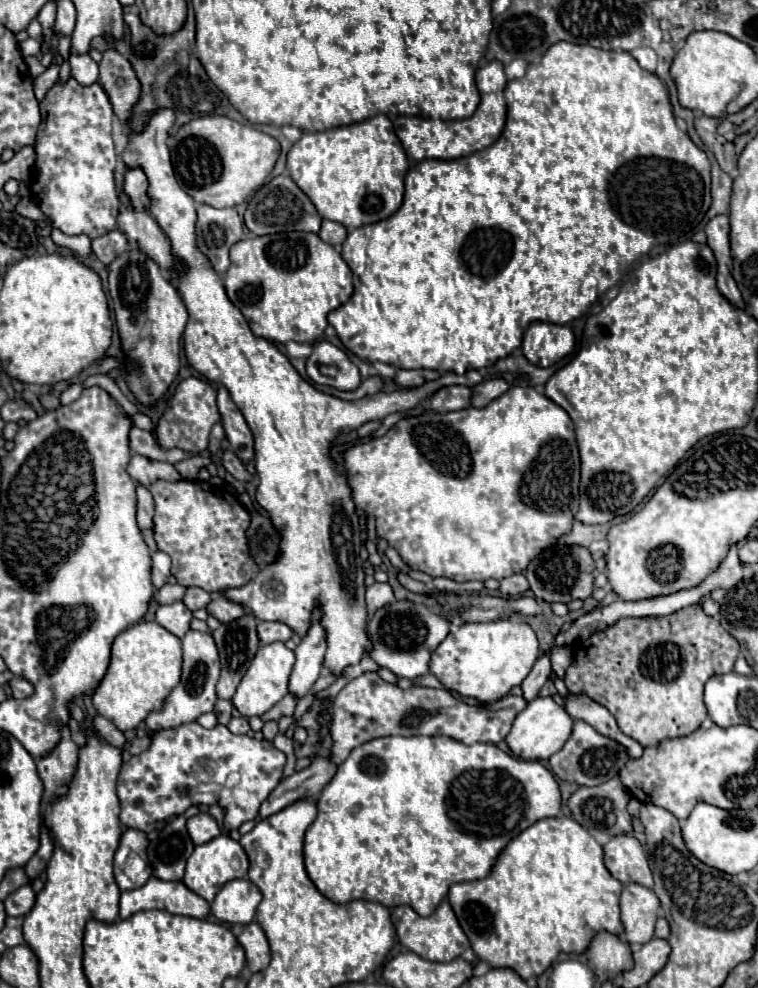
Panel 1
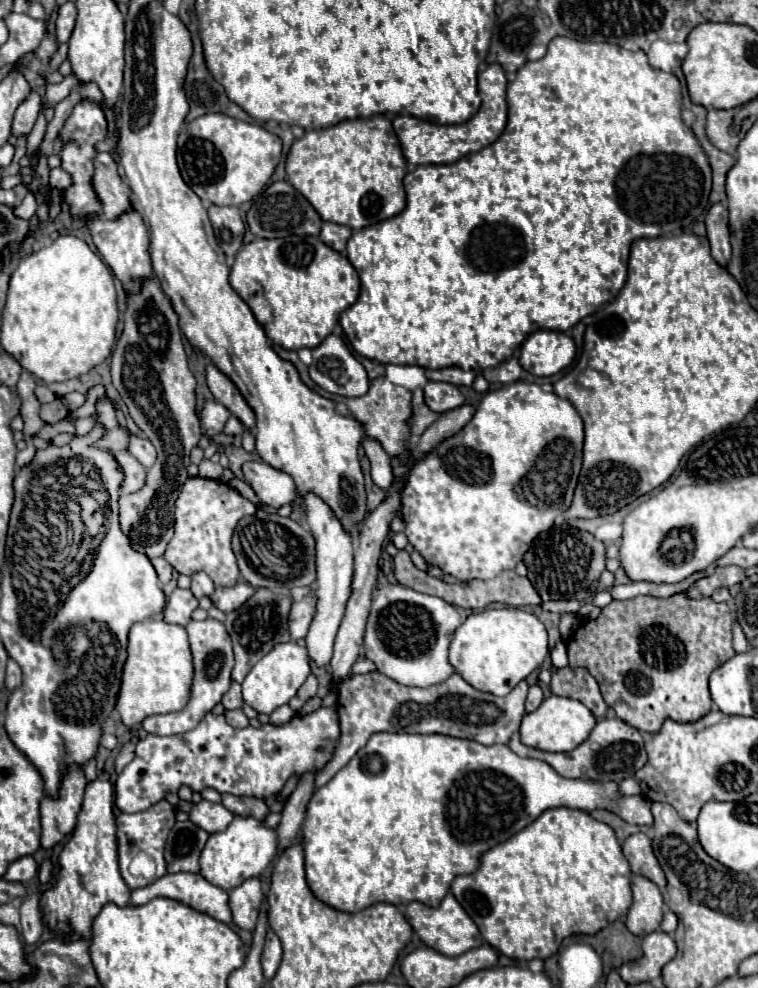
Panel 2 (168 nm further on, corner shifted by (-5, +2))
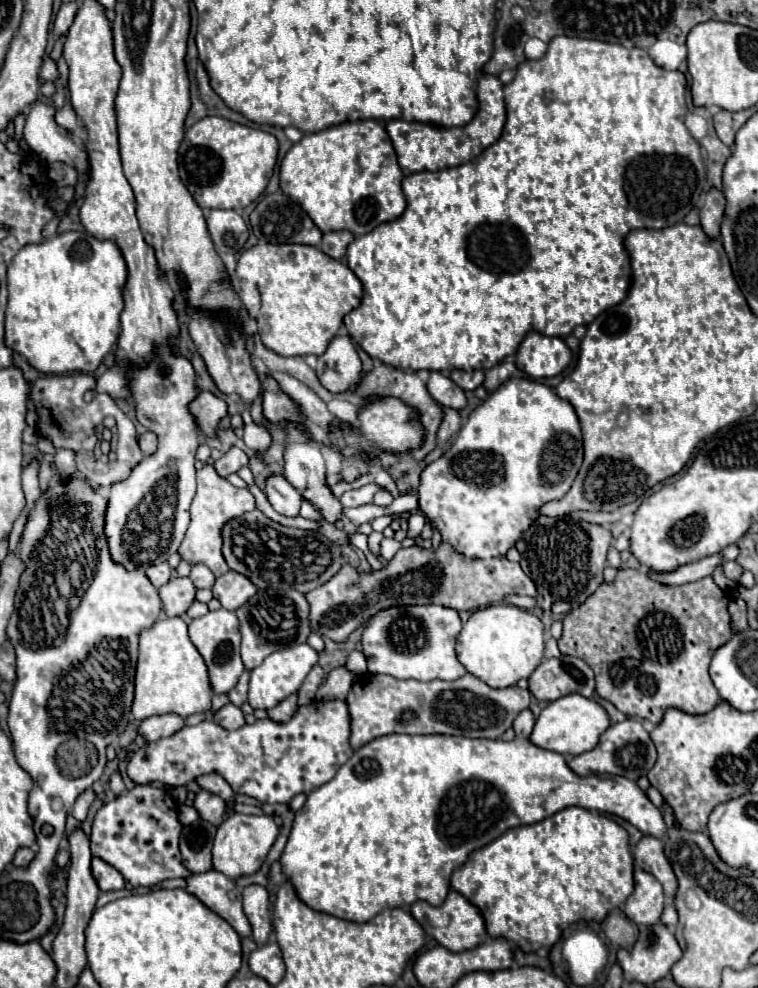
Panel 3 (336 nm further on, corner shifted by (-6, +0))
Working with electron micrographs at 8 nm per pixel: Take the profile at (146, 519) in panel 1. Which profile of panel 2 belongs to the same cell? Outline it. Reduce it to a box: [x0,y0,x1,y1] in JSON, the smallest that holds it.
[116,452,146,494]

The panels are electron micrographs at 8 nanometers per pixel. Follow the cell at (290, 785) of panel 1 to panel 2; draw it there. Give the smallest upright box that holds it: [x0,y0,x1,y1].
[222,794,270,820]

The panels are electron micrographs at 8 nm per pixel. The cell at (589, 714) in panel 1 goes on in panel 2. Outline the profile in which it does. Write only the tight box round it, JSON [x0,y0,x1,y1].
[550,668,608,718]

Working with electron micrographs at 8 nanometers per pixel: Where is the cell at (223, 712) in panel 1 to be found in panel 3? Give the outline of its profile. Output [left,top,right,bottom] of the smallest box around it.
[229,670,249,706]

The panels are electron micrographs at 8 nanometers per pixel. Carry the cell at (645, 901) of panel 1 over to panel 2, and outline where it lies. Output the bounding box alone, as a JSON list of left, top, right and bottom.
[626,876,662,936]

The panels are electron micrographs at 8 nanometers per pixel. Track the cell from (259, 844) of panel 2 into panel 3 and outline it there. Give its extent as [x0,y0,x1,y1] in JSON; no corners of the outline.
[213,812,279,880]

